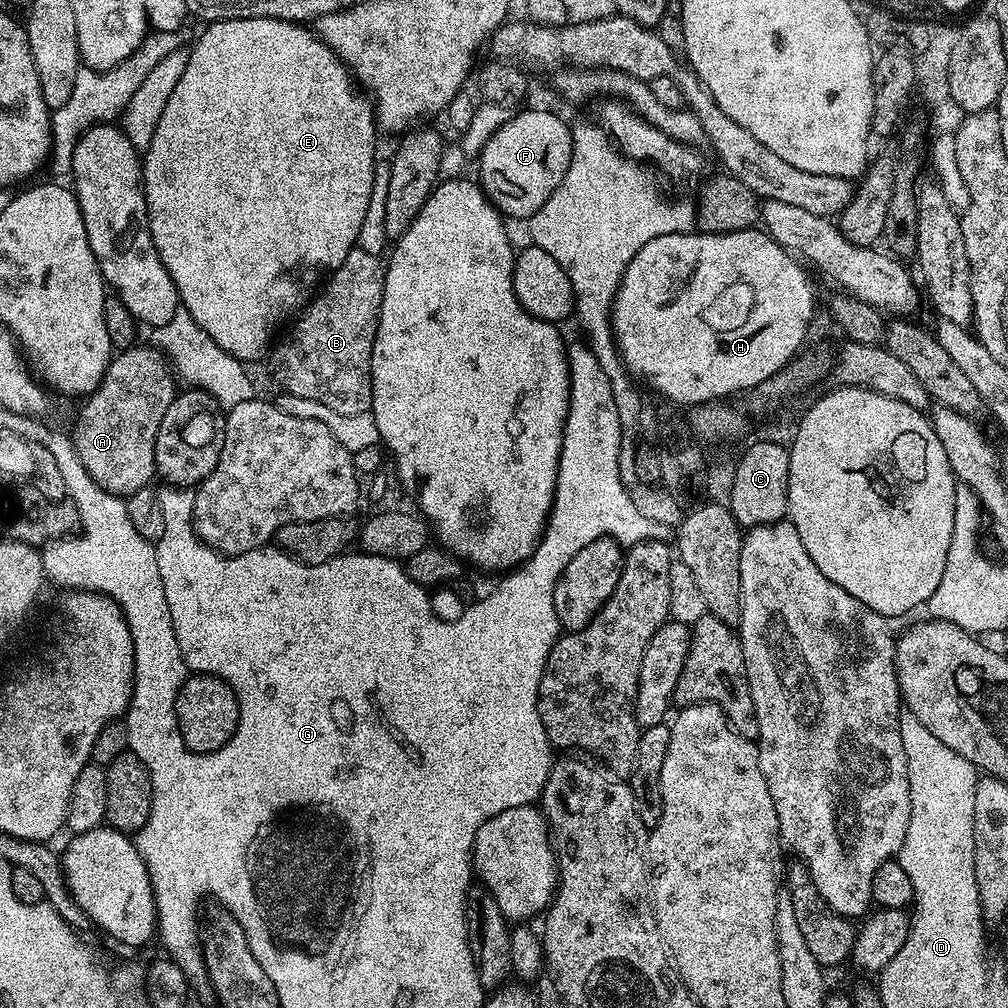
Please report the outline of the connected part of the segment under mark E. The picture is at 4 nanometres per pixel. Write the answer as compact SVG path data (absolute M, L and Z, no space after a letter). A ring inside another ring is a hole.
M251 16L250 18L234 18L233 20L214 20L205 28L208 29L197 38L196 45L190 48L186 71L182 74L182 78L178 78L178 86L174 86L174 94L170 94L170 102L166 102L166 110L162 110L162 119L158 122L158 130L154 130L154 142L150 142L148 151L143 153L144 197L148 207L148 225L152 227L154 246L162 258L162 266L166 266L166 270L176 287L176 292L180 295L182 307L188 311L190 318L194 318L194 322L198 322L198 326L202 326L202 330L206 330L206 334L210 334L210 338L214 338L214 342L218 342L218 346L222 346L222 350L226 350L226 354L230 354L235 360L249 362L248 360L258 359L264 351L265 355L273 343L274 335L272 336L272 333L275 332L276 327L283 320L289 319L288 321L291 321L307 305L310 298L308 294L304 295L304 284L310 283L312 276L319 274L320 268L321 273L327 274L338 266L342 266L342 261L346 258L346 252L356 247L356 235L362 226L362 218L366 218L366 206L370 206L370 194L374 186L374 170L378 163L378 157L376 157L378 125L371 99L363 91L358 90L353 77L344 67L344 63L320 41L320 37L316 35L315 31L308 29L307 32L304 29L307 27L303 23L289 23L287 20Z

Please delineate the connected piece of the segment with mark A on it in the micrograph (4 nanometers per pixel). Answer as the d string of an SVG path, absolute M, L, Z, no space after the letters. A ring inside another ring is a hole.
M133 346L117 351L108 363L102 382L92 391L91 396L83 401L84 409L76 422L76 429L70 432L78 458L89 471L94 482L105 488L110 494L127 498L138 490L153 483L156 471L156 439L159 424L166 415L166 410L178 395L178 381L168 362L168 357L158 348L151 346Z

